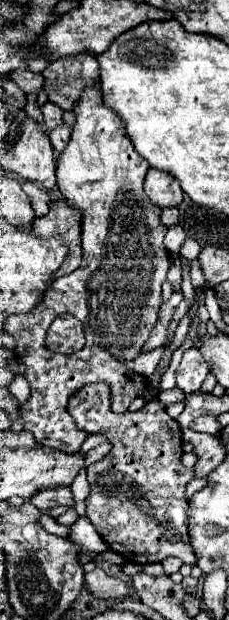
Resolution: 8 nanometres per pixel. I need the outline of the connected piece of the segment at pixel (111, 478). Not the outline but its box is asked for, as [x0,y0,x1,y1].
[67,384,195,564]

